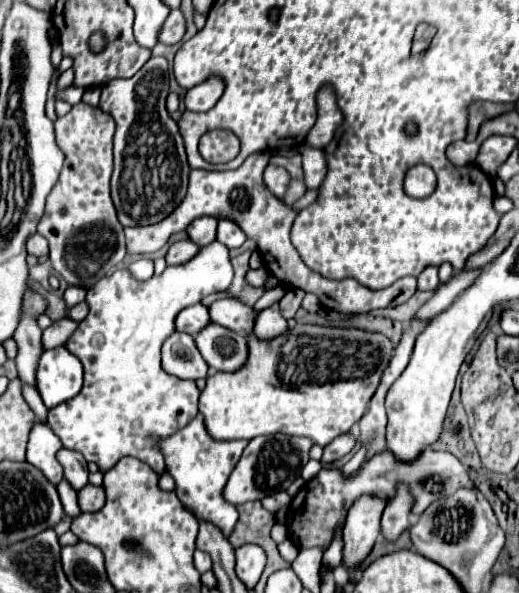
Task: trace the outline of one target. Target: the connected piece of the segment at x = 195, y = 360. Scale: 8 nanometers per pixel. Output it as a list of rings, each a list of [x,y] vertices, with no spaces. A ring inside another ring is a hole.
[[[173,332],[161,348],[163,370],[177,378],[197,380],[207,376],[207,362],[195,348],[193,336],[183,332]]]

